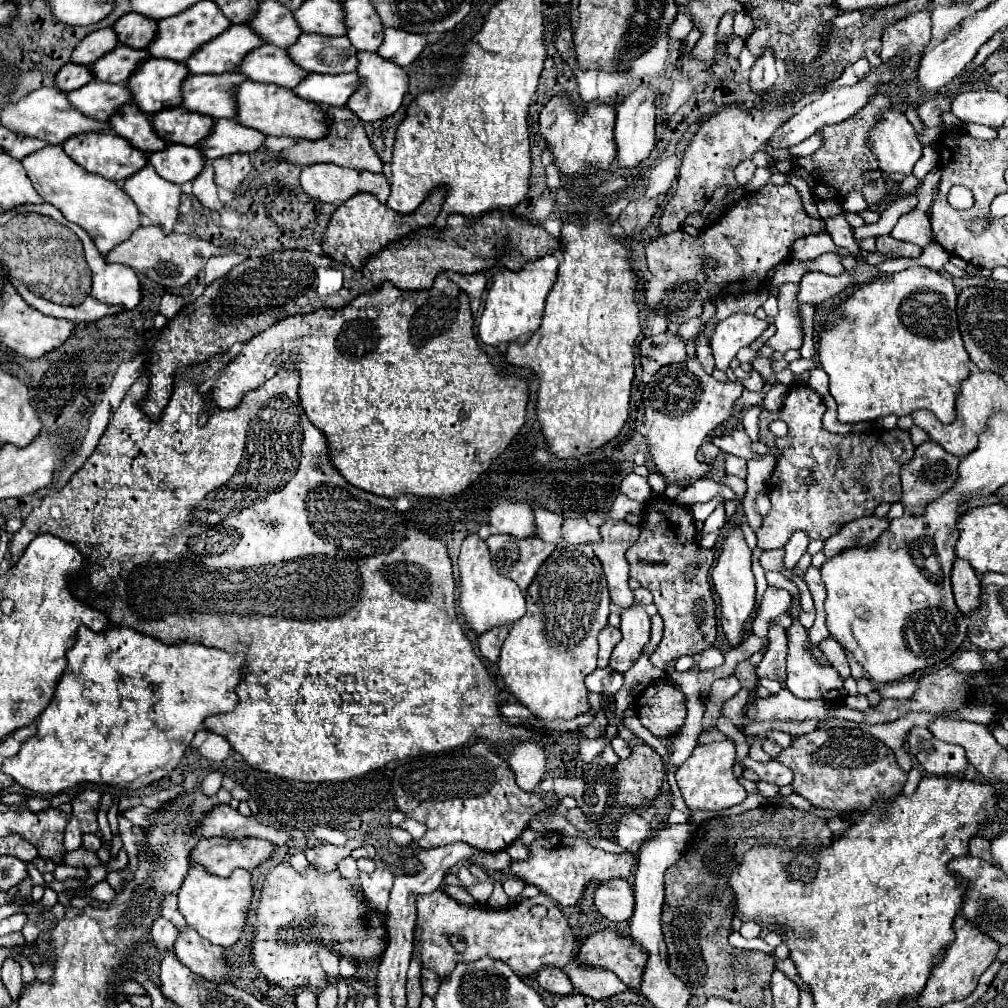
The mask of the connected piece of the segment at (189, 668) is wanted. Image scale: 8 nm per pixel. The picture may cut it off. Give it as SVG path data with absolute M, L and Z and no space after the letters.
M81 626L77 630L77 642L75 646L67 652L67 668L61 676L61 680L57 682L55 688L55 696L49 702L49 706L41 712L39 718L39 728L37 734L31 736L29 740L23 742L21 750L17 756L5 760L3 764L3 772L7 776L11 776L15 782L19 782L23 788L37 792L37 794L57 794L65 788L71 788L75 784L81 782L91 782L91 784L113 784L113 786L121 786L121 788L143 788L159 778L165 778L171 774L171 770L179 764L183 752L189 748L193 736L201 730L203 720L211 714L221 714L221 712L229 712L235 708L237 704L237 694L235 694L235 686L237 682L243 678L245 672L245 654L229 654L225 650L219 648L207 648L203 644L193 644L193 642L179 642L179 644L163 644L161 640L153 638L153 636L145 636L141 632L129 630L129 628L121 628L121 626L111 626L103 632L91 632L89 628Z

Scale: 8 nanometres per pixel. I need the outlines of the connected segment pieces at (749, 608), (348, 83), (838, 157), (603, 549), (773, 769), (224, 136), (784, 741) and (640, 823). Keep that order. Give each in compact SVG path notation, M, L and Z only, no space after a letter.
M731 528L723 540L717 564L711 568L711 580L721 600L721 626L725 640L731 648L737 648L745 638L745 624L755 610L755 578L751 572L751 550L745 544L741 528Z
M337 74L337 76L305 76L295 88L293 92L309 102L315 104L325 104L325 106L345 106L349 96L357 90L359 80L357 74Z
M877 94L861 112L857 112L857 116L853 116L851 120L845 120L845 124L823 128L821 130L823 144L811 156L805 156L805 158L803 156L793 156L789 150L773 148L769 144L765 144L765 150L773 156L775 162L789 160L791 170L787 174L803 178L809 184L809 188L811 188L811 192L817 200L837 200L837 202L841 202L843 198L849 196L849 192L861 192L863 198L867 200L869 208L875 208L875 206L879 206L879 202L887 194L891 194L891 190L889 190L889 184L885 180L875 180L871 184L863 182L863 176L867 172L879 170L877 160L873 160L873 154L869 152L869 148L865 148L865 132L869 132L869 128L873 126L873 120L877 120L877 116L889 106L891 106L889 98L883 96L883 94Z
M605 516L605 522L599 526L601 540L593 542L593 552L603 564L611 600L619 606L635 604L633 592L627 586L629 580L629 564L625 560L627 548L639 538L641 526L631 526L625 520L613 520Z
M747 756L743 760L743 765L753 770L759 776L760 780L776 784L779 787L786 786L793 780L793 772L775 760L761 763Z
M215 120L213 128L209 132L207 138L203 138L201 144L197 144L201 148L201 154L205 158L221 158L221 156L229 156L229 154L237 154L237 152L253 152L263 144L265 136L253 128L245 128L241 124L237 124L235 120Z
M769 730L769 732L765 732L765 738L771 740L771 742L775 742L775 744L779 744L781 748L791 746L791 736L789 736L787 732L775 732L775 730Z
M629 812L617 822L617 842L625 850L635 850L649 836L653 836L651 824L647 824L637 812Z

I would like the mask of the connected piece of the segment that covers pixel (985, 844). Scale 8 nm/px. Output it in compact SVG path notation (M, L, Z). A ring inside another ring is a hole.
M975 836L969 840L969 854L971 856L977 856L985 862L993 862L991 858L991 852L989 852L989 840L987 838L981 838L981 836Z

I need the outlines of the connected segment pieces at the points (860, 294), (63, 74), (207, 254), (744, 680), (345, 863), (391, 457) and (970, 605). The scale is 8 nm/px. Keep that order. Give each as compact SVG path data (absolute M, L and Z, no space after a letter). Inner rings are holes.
M927 266L907 268L907 270L891 274L891 276L877 276L873 282L861 284L847 300L843 300L839 304L839 308L835 310L835 320L823 324L823 328L819 332L819 348L817 348L821 368L829 376L829 392L831 392L831 396L835 398L835 402L839 406L839 422L863 422L863 420L883 418L887 414L907 416L907 414L911 414L913 410L919 410L919 408L931 410L945 424L949 424L949 422L955 420L955 396L959 392L961 382L971 372L971 368L969 368L969 356L965 352L965 346L963 346L963 340L961 340L961 334L959 334L959 328L957 328L955 304L957 304L957 292L955 292L953 282L949 278L941 276L939 272L927 268Z
M65 64L57 74L55 74L55 88L61 88L63 92L77 90L91 82L93 76L89 76L89 66L79 66L79 64Z
M149 226L149 228L137 228L129 240L117 244L107 254L107 260L119 262L137 272L143 272L153 282L157 282L165 288L177 288L177 286L185 286L189 280L193 280L205 268L205 262L215 254L219 254L219 250L213 244L209 244L207 240L201 240L201 238L189 236L189 234L177 234L177 232L165 234L159 226Z
M743 660L743 662L739 662L737 664L737 668L735 668L735 678L741 682L741 686L745 688L745 690L749 690L751 694L757 690L757 686L759 686L759 678L757 678L757 674L755 674L755 668L751 666L751 662L749 660Z
M345 858L345 860L341 860L339 862L339 870L343 872L343 876L345 878L349 878L349 880L355 880L359 874L357 874L357 866L355 866L355 862L353 862L353 858Z
M441 272L435 278L433 288L429 288L429 290L405 292L405 290L395 288L391 282L385 282L371 296L361 294L355 300L351 300L345 308L339 308L339 310L319 308L317 312L311 312L311 314L295 314L285 320L279 320L277 324L269 326L267 330L263 330L261 334L253 336L249 342L243 344L243 350L237 354L237 358L227 366L225 374L213 386L213 390L211 390L213 402L219 408L235 408L239 404L239 400L245 396L245 392L259 388L265 380L273 378L281 364L285 364L287 368L299 370L299 374L301 374L299 398L301 398L303 410L307 412L307 418L327 436L333 466L345 476L345 480L349 480L349 484L353 484L361 490L379 494L379 496L387 496L387 498L397 498L399 494L417 494L417 496L429 496L429 498L459 494L491 466L491 460L497 458L507 448L507 444L513 440L513 436L519 432L519 428L525 422L525 406L527 406L527 398L529 398L527 382L523 378L501 376L495 370L495 366L491 364L491 358L487 356L487 352L481 350L479 342L475 340L469 296L455 282L451 282L445 272Z
M957 558L951 570L951 584L953 584L953 594L955 594L955 602L959 606L959 610L965 612L973 612L973 608L979 606L979 594L981 594L981 586L979 586L979 578L977 572L969 566L967 560Z

